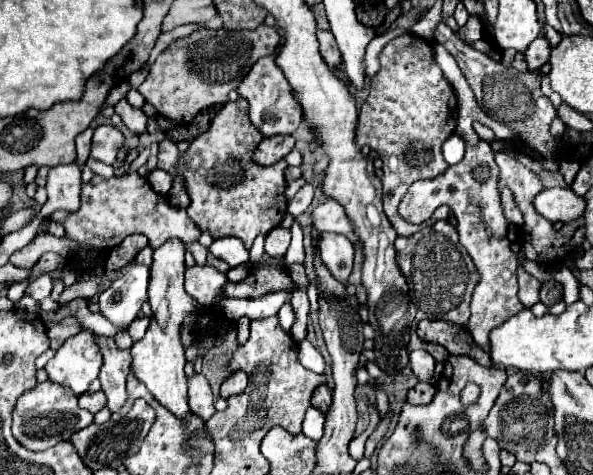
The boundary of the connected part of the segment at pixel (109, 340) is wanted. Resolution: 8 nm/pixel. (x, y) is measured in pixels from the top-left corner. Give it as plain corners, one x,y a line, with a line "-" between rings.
98,336
96,344
104,356
100,368
102,390
108,398
110,412
116,412
126,402
126,374
130,370
130,350
118,350
112,336

